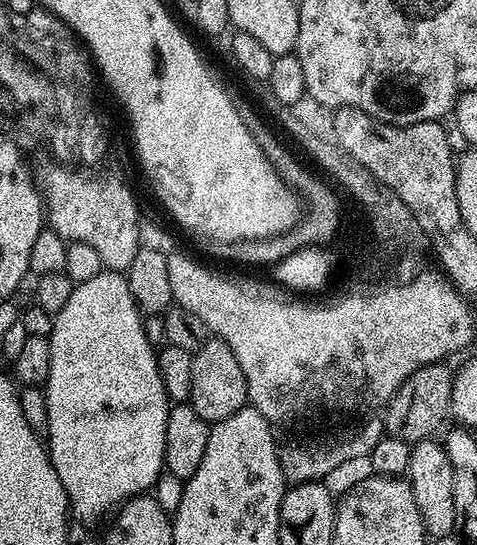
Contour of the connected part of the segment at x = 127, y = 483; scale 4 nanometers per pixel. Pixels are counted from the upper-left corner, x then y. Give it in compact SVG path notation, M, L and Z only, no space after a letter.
M104 269L97 277L93 277L84 283L76 283L73 293L69 293L69 302L65 309L53 317L55 323L49 332L51 343L51 356L49 357L49 373L45 382L47 392L47 412L49 413L49 425L45 436L47 453L51 457L53 469L57 469L57 477L67 494L69 511L85 522L91 523L99 519L103 514L114 512L116 508L134 499L137 495L150 492L160 475L164 474L163 458L165 457L165 425L169 421L169 409L172 404L165 393L165 385L161 381L161 369L159 368L159 356L156 348L145 337L143 328L143 315L139 306L133 301L133 293L129 293L126 274Z

